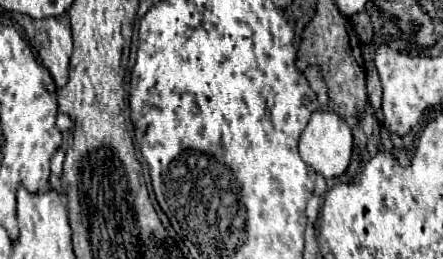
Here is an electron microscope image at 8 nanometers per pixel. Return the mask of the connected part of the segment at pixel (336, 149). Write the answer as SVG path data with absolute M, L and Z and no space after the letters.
M317 110L299 138L299 156L303 158L305 164L309 164L315 172L323 174L325 178L337 178L345 172L345 168L351 162L351 150L353 150L351 128L343 118L333 114L333 110Z

